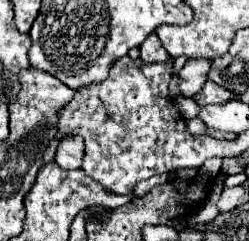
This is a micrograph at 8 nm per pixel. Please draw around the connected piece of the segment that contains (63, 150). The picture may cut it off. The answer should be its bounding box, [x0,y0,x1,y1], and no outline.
[56,136,84,170]

